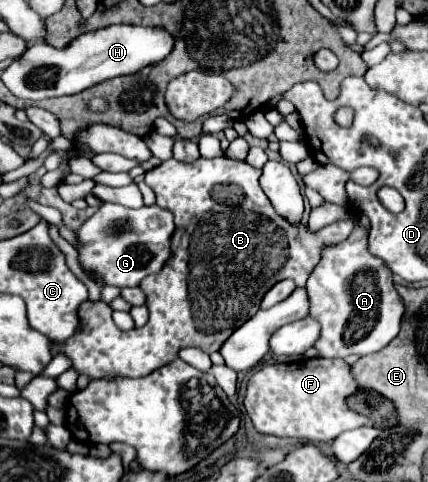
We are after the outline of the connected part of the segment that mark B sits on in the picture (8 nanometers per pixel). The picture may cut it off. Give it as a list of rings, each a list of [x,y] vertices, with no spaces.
[[[199,157],[193,163],[167,159],[159,167],[147,171],[145,183],[149,183],[149,187],[155,191],[157,203],[165,209],[171,209],[171,213],[175,215],[171,257],[159,273],[147,275],[139,285],[147,295],[147,325],[131,331],[121,331],[115,327],[111,313],[103,311],[103,301],[85,301],[79,309],[79,319],[81,323],[85,323],[85,329],[81,333],[75,333],[69,341],[53,345],[55,351],[65,353],[73,361],[73,367],[79,373],[89,375],[91,379],[109,375],[143,377],[143,373],[151,373],[153,369],[159,369],[161,365],[173,361],[177,357],[177,351],[183,347],[199,347],[207,353],[219,351],[225,339],[259,311],[259,301],[277,281],[293,279],[297,287],[305,287],[313,267],[317,265],[321,247],[325,243],[345,241],[353,231],[355,221],[335,221],[317,233],[311,233],[303,225],[293,227],[289,225],[289,221],[275,213],[273,205],[267,201],[267,195],[259,187],[259,177],[261,169],[255,169],[245,161],[233,161],[227,157]]]

